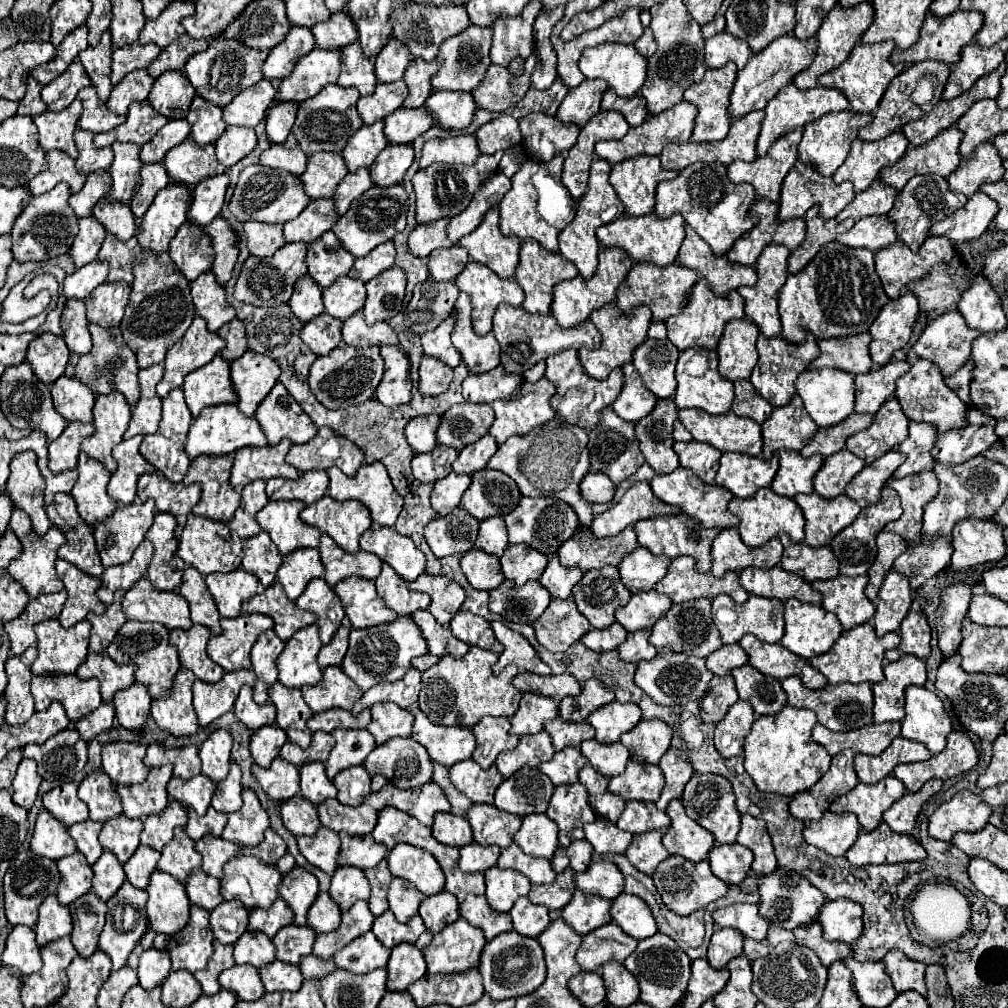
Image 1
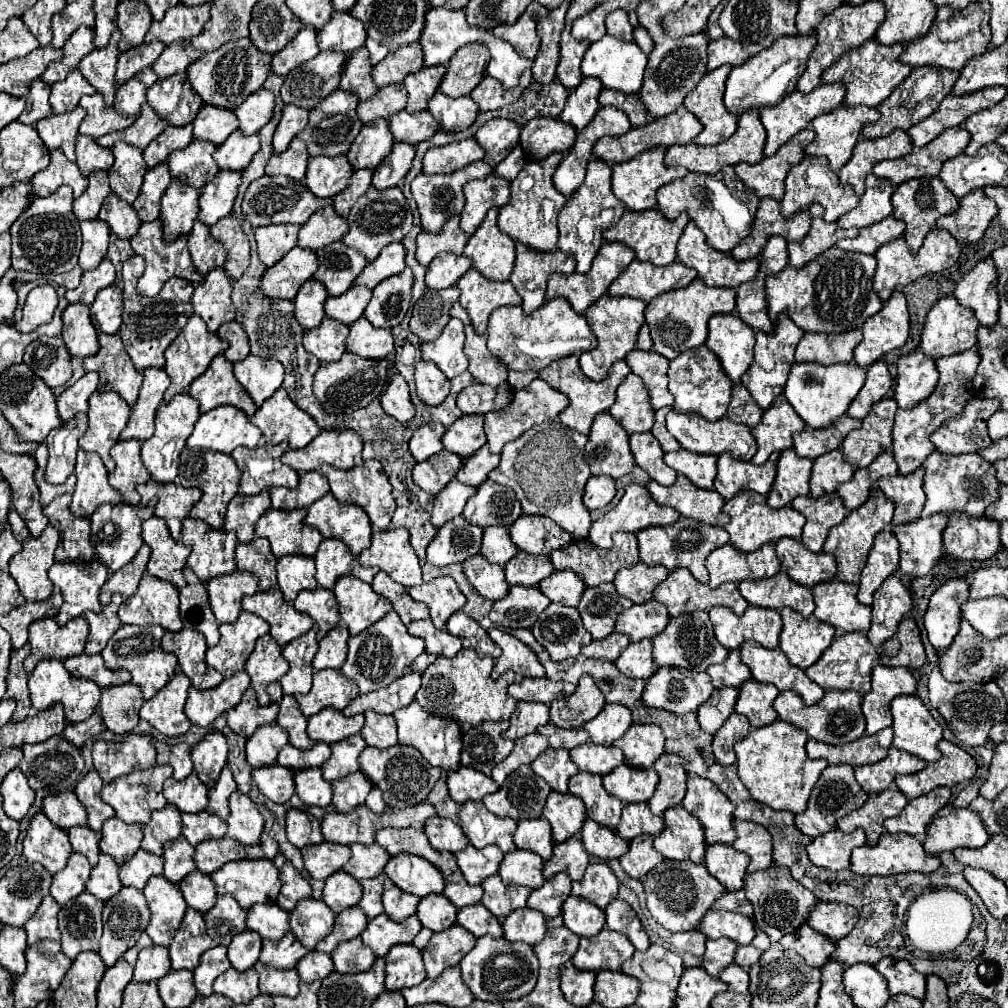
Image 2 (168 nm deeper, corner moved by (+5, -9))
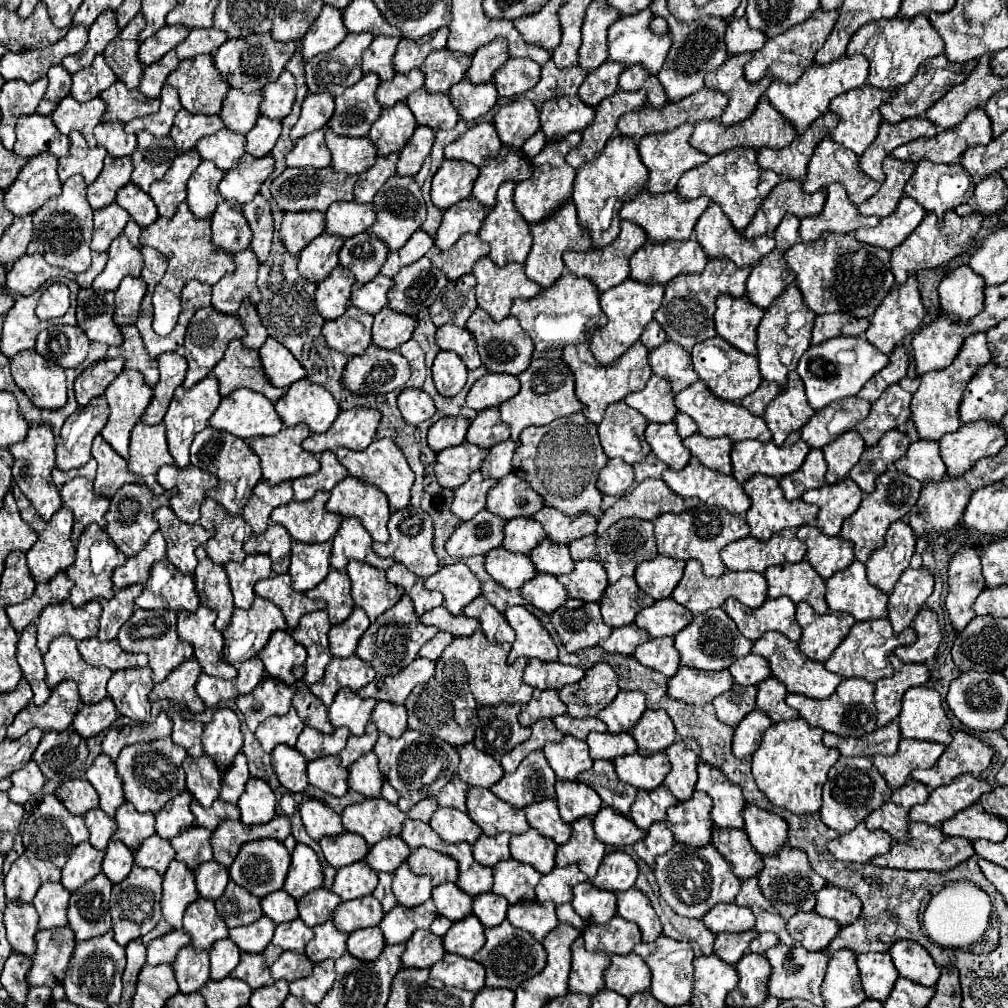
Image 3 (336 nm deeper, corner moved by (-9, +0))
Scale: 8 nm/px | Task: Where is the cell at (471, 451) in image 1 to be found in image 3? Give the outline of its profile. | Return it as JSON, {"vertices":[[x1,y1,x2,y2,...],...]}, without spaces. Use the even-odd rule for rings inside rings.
{"vertices":[[511,439,501,441,495,447,491,447,483,465,481,465,483,477,503,479,505,475,509,475,511,469,513,469,511,459,513,459,513,453,515,453,517,447,519,447,519,441,511,441]]}

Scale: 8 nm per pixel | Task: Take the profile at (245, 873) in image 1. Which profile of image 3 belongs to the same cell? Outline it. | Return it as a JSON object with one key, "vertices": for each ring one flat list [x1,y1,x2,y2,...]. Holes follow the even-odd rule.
{"vertices":[[267,837,267,839,249,841,247,845,241,845,233,865,229,867,229,875,233,877,233,881,237,885,245,887,255,897,265,897,265,895,269,895,277,889,283,889,289,865,291,865,291,855,285,849,285,845,281,841,275,841,275,839]]}

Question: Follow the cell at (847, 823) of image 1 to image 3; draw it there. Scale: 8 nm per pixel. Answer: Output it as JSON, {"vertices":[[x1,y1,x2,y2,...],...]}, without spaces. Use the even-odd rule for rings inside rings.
{"vertices":[[859,823,853,831,829,841,827,847,839,861,867,863,871,857,891,849,891,835,885,831,867,831,867,827]]}

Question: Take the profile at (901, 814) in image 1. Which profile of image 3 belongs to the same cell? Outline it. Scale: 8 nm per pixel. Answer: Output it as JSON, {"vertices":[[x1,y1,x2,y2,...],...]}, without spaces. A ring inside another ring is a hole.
{"vertices":[[961,775,951,785,943,785,931,791,927,803,915,805,909,813,911,821,925,821,931,825,939,825,945,819,953,817,955,813,967,809,969,805,977,803,979,797,987,791,991,791,995,785,973,777,973,775]]}

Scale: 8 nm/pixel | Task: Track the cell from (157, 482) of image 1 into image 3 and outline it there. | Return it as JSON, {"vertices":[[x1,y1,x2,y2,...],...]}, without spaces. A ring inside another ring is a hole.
{"vertices":[[195,465,163,467,157,473,157,481,167,491,173,491,173,497,169,499,171,509,185,523,197,523,199,521,201,501,203,501,205,493,217,485,215,475,205,473,205,471,197,469]]}

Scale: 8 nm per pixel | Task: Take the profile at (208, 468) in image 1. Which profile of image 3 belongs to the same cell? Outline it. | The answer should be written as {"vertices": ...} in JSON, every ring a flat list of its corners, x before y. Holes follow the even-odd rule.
{"vertices":[[205,427,201,433,195,435,195,441,191,445,191,463,203,471,209,471,219,477,219,485,207,493,207,497,221,503,229,513,237,515,245,507,245,501,237,499,237,483,241,477,247,479,247,487,253,489,261,481,261,465,259,457,253,449,249,449,249,443,241,437,235,437,227,431,217,431,213,427]]}

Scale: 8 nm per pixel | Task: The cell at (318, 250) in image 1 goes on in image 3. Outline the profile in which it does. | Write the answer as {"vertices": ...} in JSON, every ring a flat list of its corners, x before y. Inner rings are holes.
{"vertices":[[361,233,345,239,339,253,339,265,347,267,355,275,357,283,365,285,379,275,383,261,387,261,387,253,389,249,379,237]]}

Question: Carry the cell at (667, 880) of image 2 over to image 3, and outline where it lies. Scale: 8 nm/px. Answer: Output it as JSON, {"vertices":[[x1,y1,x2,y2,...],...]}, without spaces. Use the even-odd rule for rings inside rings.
{"vertices":[[675,843,667,853,657,857,653,871,659,883,659,893,667,905,677,915,689,919,701,919,717,903,733,903,741,889,741,881,733,875,731,865,711,843,705,847,687,847,683,843]]}

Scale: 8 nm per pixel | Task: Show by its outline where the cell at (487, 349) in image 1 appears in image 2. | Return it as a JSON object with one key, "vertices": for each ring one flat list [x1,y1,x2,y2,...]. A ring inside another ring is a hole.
{"vertices":[[455,302,451,306,451,316,459,318,465,324,467,340,465,340,463,350,469,358,469,372,471,372,473,380,481,382,481,384,491,384,491,386,505,382,507,380,507,368,487,350,487,334,477,334,473,330,469,314,465,312,465,308,459,302]]}

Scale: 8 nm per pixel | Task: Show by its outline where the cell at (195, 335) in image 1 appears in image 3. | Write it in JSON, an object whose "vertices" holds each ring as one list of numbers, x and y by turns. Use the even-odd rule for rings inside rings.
{"vertices":[[215,307,199,309,193,315,193,319,189,321,187,335,185,335,183,355,189,363,189,371,187,371,187,379,185,379,183,387,191,389,197,381,205,379,211,373,213,365,223,357,223,353,227,349,227,343,233,341,233,339,241,339,241,337,245,337,245,327,243,327,243,321,237,315,223,315]]}

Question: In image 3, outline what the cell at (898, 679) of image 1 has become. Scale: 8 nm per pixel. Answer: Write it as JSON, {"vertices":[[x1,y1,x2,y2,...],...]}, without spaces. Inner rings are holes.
{"vertices":[[889,655,893,665,893,675,879,679,875,683,875,709,877,709,877,727,883,727,897,719,901,711,901,697,909,687,925,685,931,677,925,663,903,663,899,657]]}

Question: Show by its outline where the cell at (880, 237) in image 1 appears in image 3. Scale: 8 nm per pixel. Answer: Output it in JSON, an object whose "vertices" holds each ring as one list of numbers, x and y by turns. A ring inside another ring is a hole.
{"vertices":[[903,197,895,213,881,219,875,229,859,227,853,231,853,235,857,237,857,241,891,251,907,239,907,235,921,223,923,217,925,217,925,209,915,199]]}

